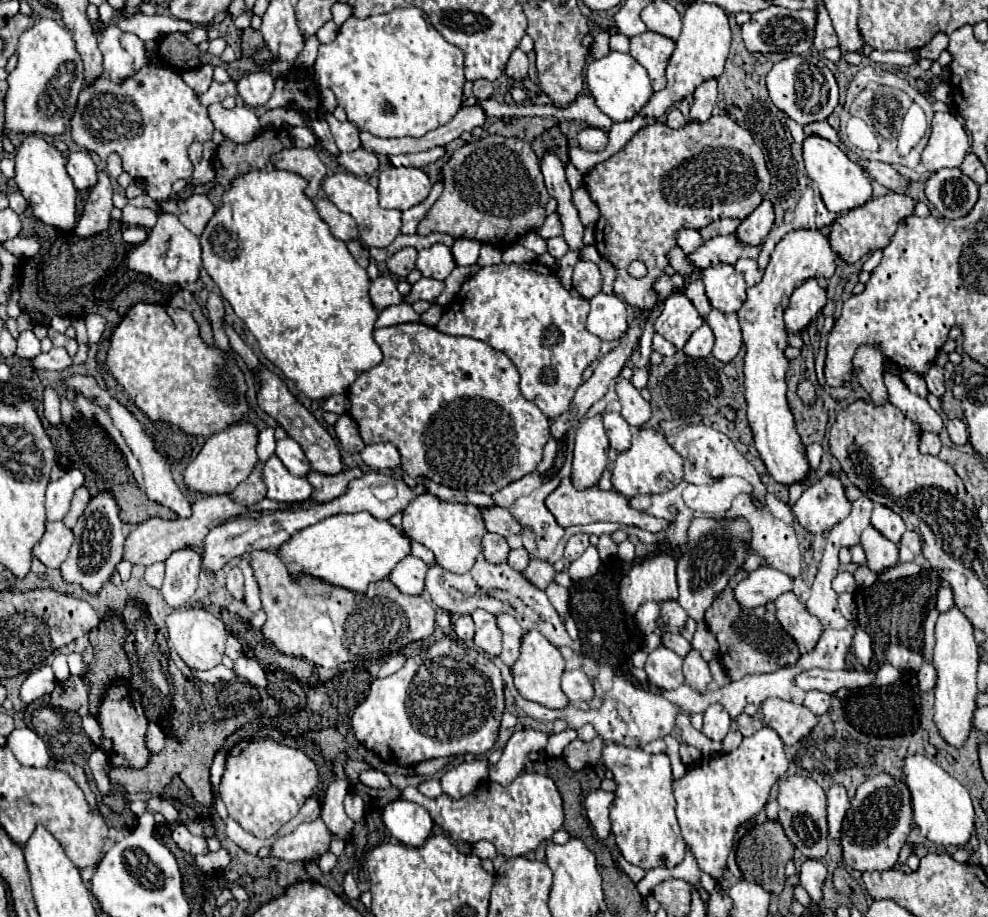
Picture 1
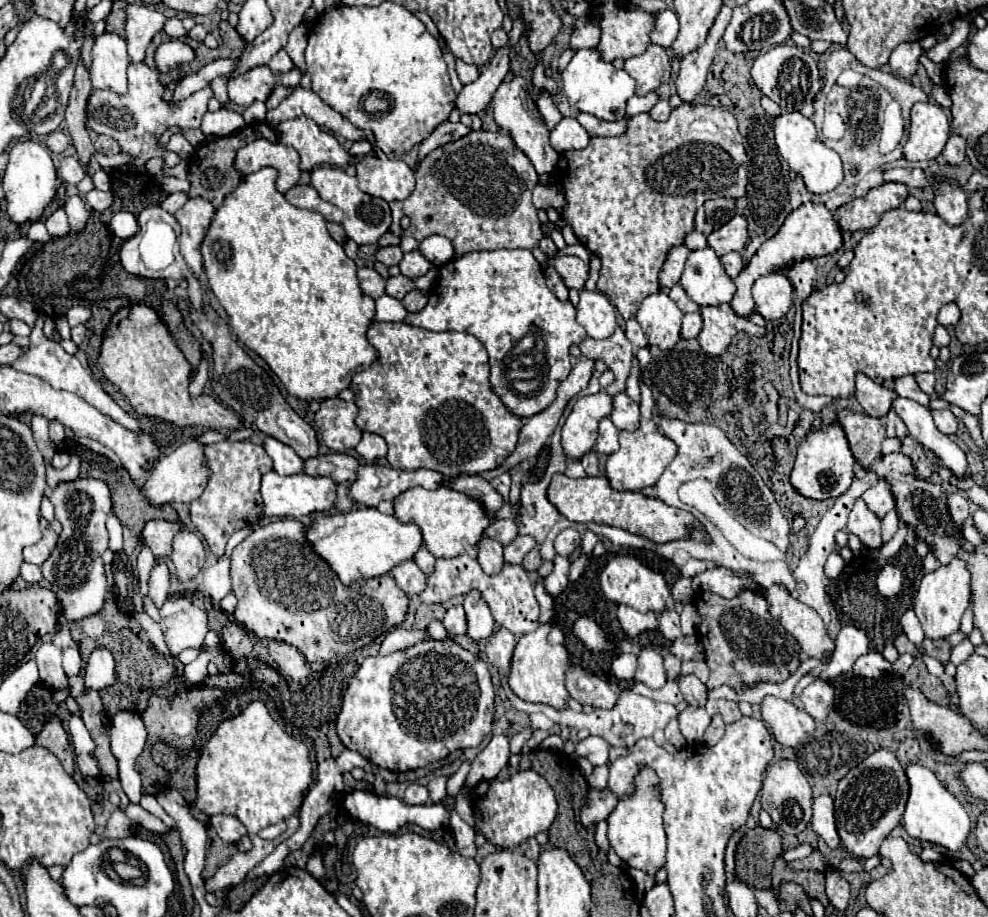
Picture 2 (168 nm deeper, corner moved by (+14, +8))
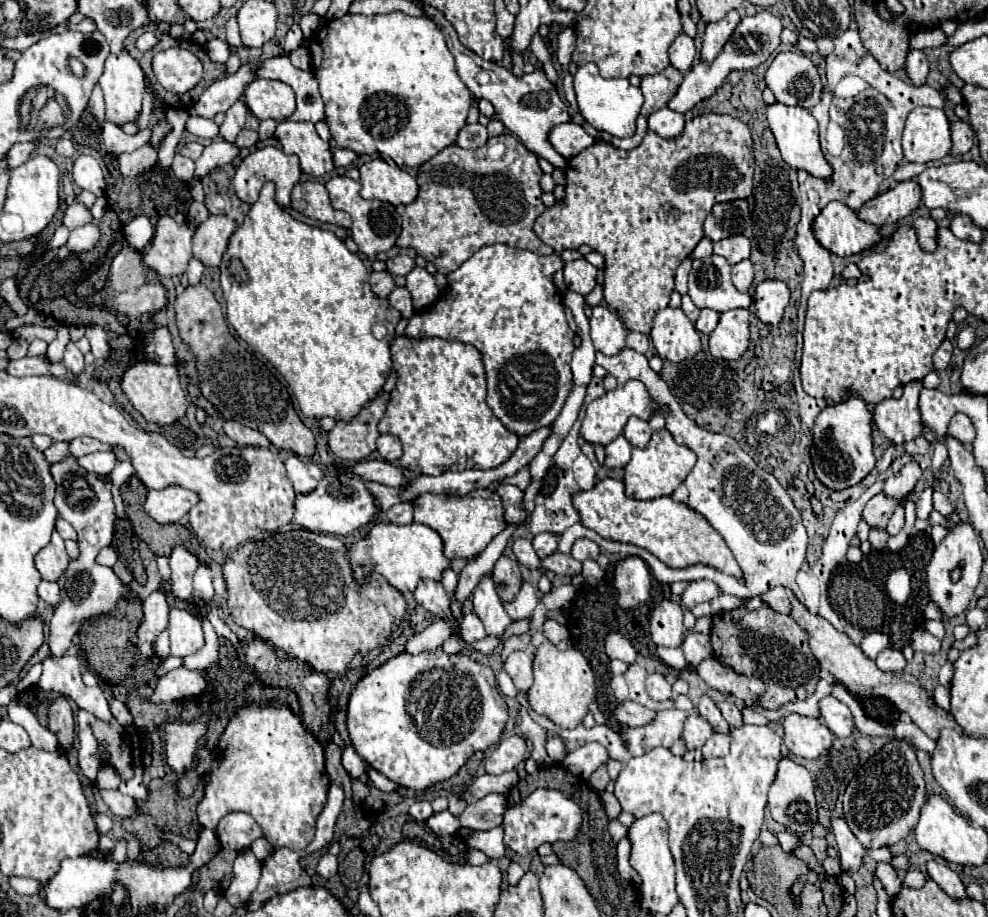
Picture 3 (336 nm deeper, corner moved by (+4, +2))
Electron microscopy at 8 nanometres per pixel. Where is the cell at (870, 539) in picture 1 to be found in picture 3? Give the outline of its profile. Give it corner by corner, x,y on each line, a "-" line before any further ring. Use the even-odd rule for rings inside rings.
876,494
862,512
862,518
868,522
870,528
886,528
888,526
888,518
892,516
892,512
896,510
898,504
904,504
910,498
910,494
902,500
888,500
884,494

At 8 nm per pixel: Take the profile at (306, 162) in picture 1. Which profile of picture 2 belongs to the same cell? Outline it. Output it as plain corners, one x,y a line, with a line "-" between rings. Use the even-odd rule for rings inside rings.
264,138
246,144
236,152
234,158
234,168
242,176
254,174
264,166
272,166
274,170
278,170
276,190
282,194
298,184
300,178
298,164
300,164
300,156
294,148
284,146
280,142
268,142

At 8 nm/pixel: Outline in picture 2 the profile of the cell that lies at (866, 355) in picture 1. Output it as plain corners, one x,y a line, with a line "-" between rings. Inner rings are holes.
866,374
856,376
856,398
864,412
874,418
882,418
892,408
892,402
896,398
894,390
888,390
874,380
870,380

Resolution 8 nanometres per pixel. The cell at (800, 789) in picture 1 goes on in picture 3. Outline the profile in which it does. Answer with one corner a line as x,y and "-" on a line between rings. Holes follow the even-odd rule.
782,758
778,764
776,780
768,792
768,808
770,808
772,818
776,822
780,822
782,826
786,826
790,832
794,832
794,834
810,832
814,828
814,824
818,822
816,798
814,798
814,780
812,780
810,772
804,766
792,762
788,758

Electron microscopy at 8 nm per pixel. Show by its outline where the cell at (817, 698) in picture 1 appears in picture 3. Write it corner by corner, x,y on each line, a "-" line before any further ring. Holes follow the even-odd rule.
832,694
824,696
818,702
820,708
820,720
840,738
846,738
852,734
854,730
854,722
852,722
852,714
848,710
846,704
842,704
840,700
836,700

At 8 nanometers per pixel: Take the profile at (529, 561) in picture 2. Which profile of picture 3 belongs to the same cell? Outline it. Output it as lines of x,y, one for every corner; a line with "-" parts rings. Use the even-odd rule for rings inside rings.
554,552
542,560
542,570
566,574
566,576
578,576
578,574
582,574
582,564
578,560
574,560
570,554

